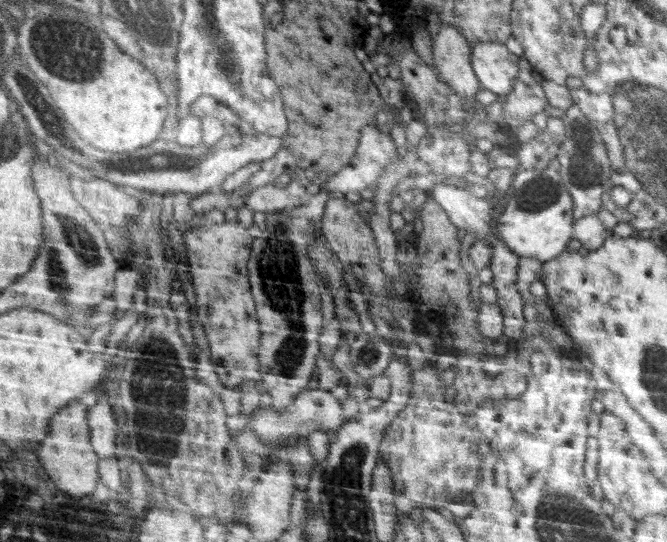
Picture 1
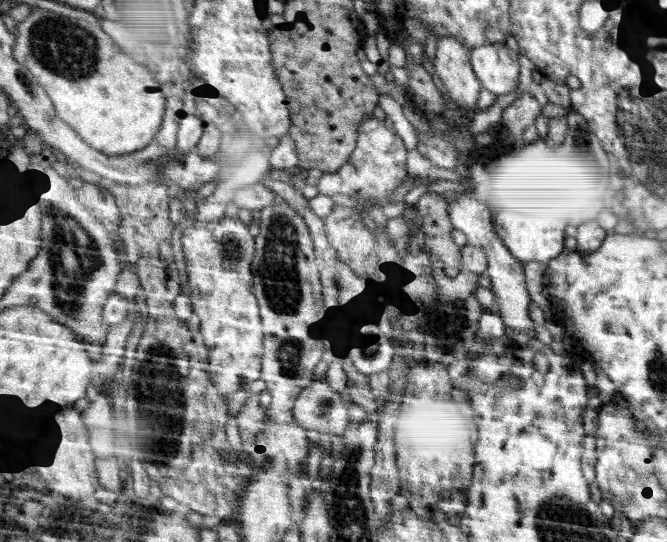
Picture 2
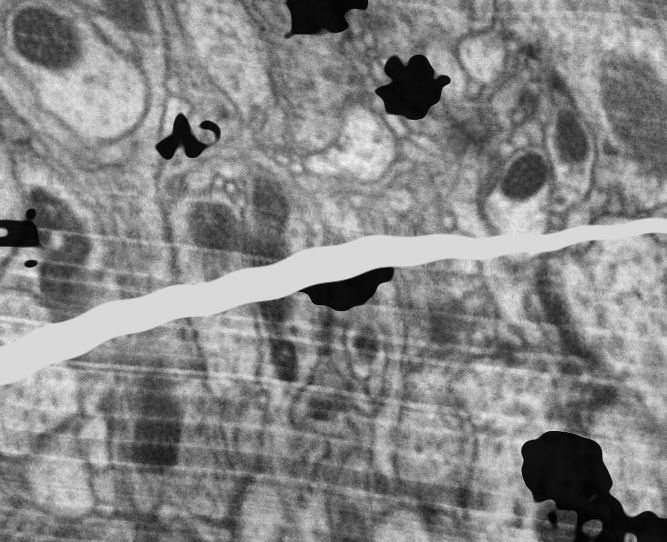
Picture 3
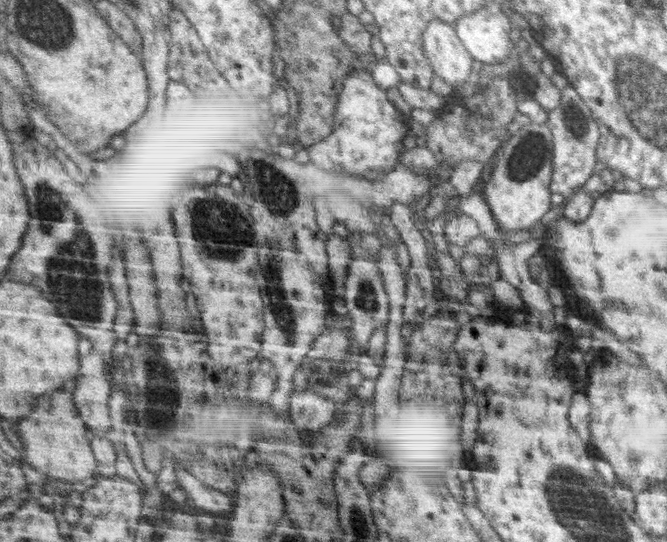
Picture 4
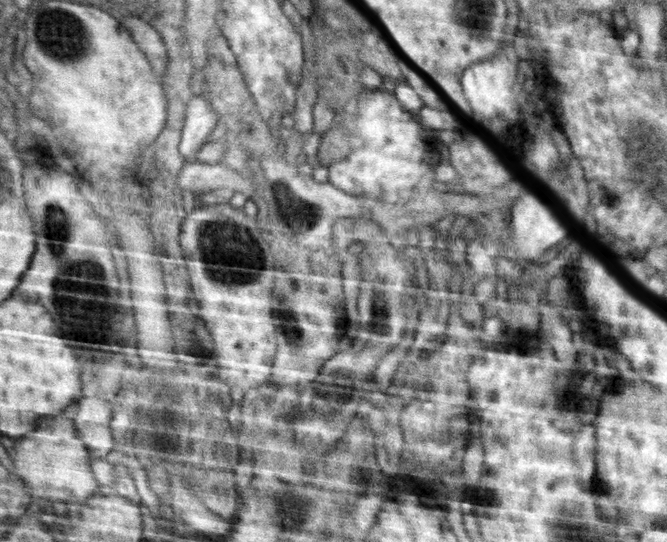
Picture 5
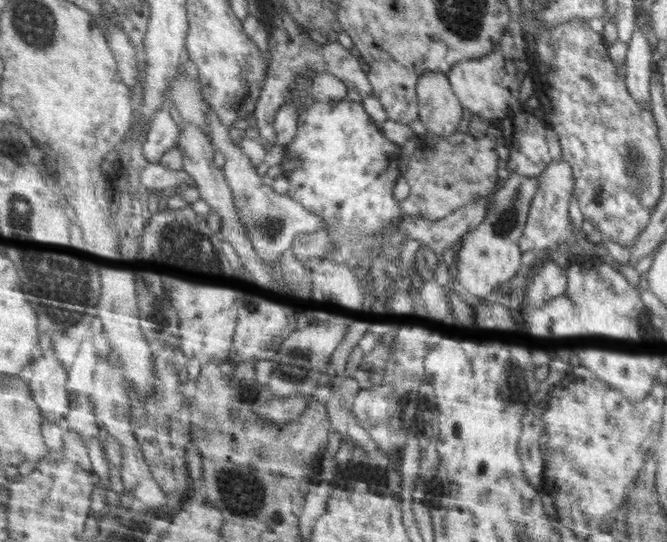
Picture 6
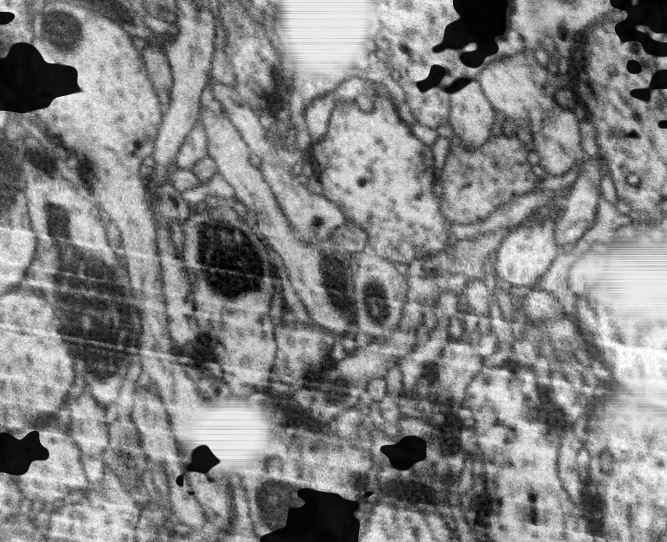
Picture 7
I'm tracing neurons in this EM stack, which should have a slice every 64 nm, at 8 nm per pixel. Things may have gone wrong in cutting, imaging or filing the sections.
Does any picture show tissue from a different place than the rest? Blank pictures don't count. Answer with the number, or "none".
none

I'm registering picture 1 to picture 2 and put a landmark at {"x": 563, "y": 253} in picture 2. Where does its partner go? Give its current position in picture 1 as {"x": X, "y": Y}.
{"x": 563, "y": 253}

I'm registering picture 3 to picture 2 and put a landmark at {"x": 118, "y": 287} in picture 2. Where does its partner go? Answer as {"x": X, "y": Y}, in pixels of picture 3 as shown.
{"x": 107, "y": 268}

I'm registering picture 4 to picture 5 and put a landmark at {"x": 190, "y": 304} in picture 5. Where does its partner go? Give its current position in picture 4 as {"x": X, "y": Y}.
{"x": 181, "y": 282}

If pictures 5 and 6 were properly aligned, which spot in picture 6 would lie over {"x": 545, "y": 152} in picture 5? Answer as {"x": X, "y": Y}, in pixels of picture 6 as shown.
{"x": 535, "y": 146}

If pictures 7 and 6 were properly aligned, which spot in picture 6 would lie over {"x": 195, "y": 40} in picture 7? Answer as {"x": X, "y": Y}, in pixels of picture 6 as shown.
{"x": 166, "y": 33}

